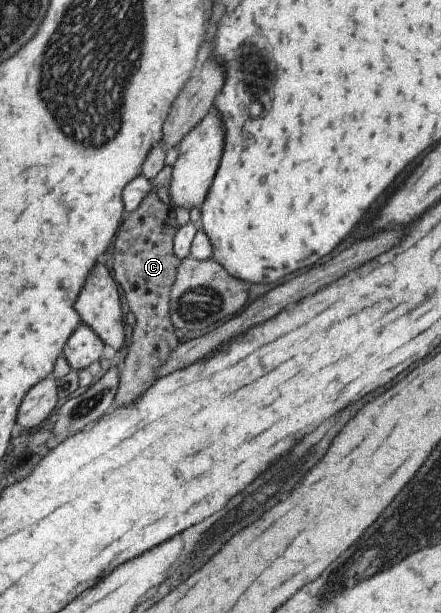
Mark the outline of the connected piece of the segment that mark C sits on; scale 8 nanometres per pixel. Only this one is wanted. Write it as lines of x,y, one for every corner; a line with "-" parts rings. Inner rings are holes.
151,184
143,199
129,217
117,226
113,236
111,269
114,281
121,287
128,309
133,313
135,323
131,331
131,342
123,360
123,369
118,377
113,407
131,405
141,393
151,387
157,379
156,372
168,360
169,354
179,345
175,327
169,317
170,287
175,279
179,260
172,250
172,239
178,230
174,209
163,204
155,195

